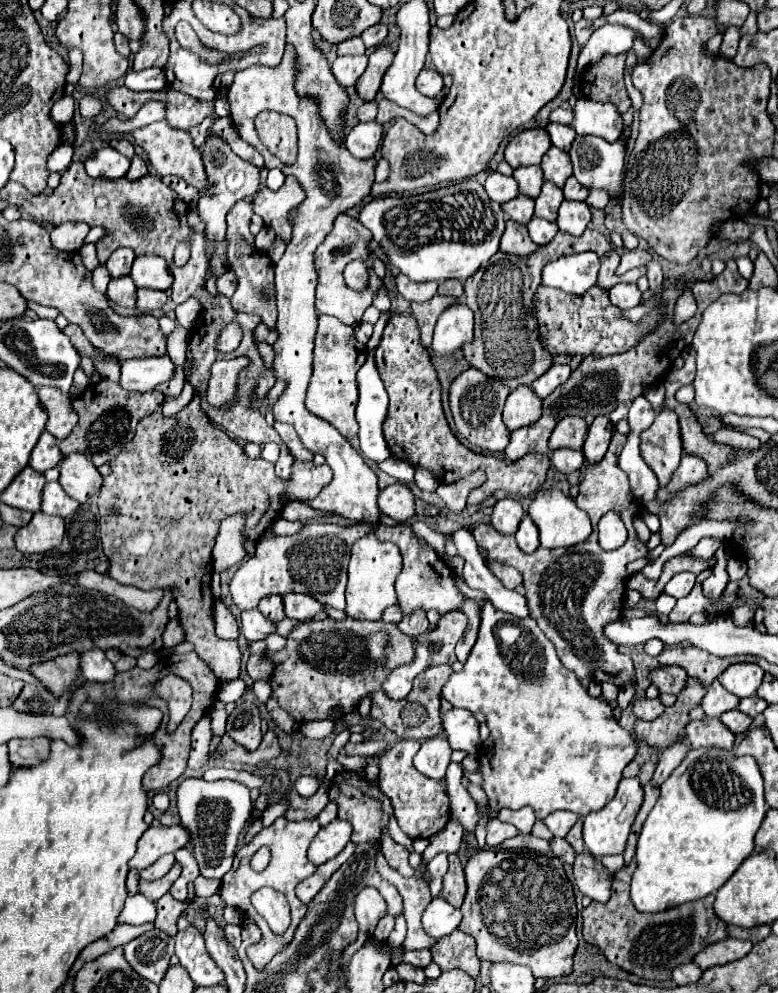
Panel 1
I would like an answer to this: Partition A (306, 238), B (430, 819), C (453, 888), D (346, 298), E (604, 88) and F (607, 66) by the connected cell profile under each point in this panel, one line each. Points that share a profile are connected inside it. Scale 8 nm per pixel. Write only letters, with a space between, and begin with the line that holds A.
A
B
C
D
E F

